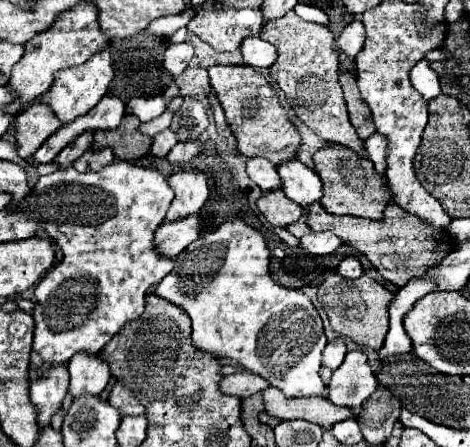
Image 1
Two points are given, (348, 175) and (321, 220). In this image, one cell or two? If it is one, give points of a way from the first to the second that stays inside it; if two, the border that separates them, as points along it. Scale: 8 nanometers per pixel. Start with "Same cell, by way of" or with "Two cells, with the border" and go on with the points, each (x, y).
Two cells, with the border (320, 202), (320, 205), (328, 213), (334, 215), (353, 215), (378, 220), (383, 219), (383, 212), (389, 205), (389, 202), (392, 201)

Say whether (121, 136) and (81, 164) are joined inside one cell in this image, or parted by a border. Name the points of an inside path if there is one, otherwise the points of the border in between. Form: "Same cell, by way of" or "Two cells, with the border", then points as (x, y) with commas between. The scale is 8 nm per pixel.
Two cells, with the border (90, 149), (94, 151), (99, 151), (107, 148), (111, 149), (113, 151), (116, 161)

